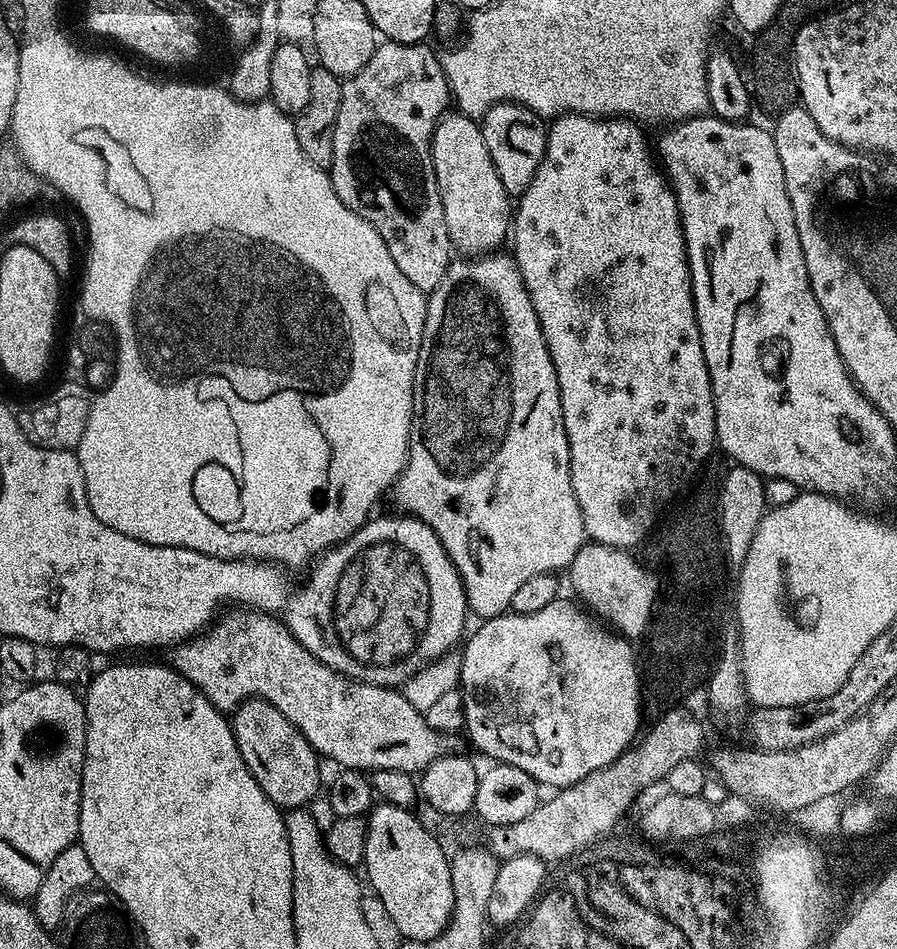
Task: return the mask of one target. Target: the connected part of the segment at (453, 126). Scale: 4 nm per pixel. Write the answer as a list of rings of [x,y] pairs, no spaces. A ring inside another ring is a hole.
[[[459,110],[449,111],[440,117],[432,135],[432,165],[438,194],[442,198],[442,214],[446,214],[446,230],[452,240],[453,249],[461,257],[475,258],[497,251],[500,243],[510,236],[510,225],[514,219],[514,204],[490,162],[490,150],[486,150],[486,138],[482,138],[480,124],[473,117],[465,116]]]

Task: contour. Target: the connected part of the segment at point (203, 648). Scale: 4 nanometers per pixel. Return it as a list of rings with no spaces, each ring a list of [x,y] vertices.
[[[237,607],[223,613],[203,634],[185,640],[171,649],[171,667],[182,674],[219,712],[231,714],[246,700],[253,698],[270,702],[310,742],[310,746],[321,757],[329,756],[344,770],[359,770],[371,774],[378,770],[398,770],[419,774],[445,755],[445,737],[431,728],[403,691],[363,684],[330,670],[314,654],[294,638],[294,634],[283,620],[266,612]]]

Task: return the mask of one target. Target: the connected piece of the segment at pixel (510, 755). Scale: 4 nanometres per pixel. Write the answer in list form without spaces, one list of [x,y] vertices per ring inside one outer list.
[[[557,598],[554,602],[550,602],[550,606],[542,606],[542,610],[534,610],[534,614],[518,614],[517,612],[509,611],[502,616],[487,617],[483,622],[477,623],[480,625],[477,626],[476,633],[472,637],[469,635],[463,641],[462,649],[464,648],[464,652],[461,651],[459,653],[459,687],[464,694],[463,731],[465,733],[468,732],[469,742],[482,755],[489,756],[489,761],[518,766],[518,770],[526,770],[526,774],[530,774],[535,778],[537,784],[541,786],[549,784],[552,790],[568,788],[571,784],[577,784],[590,773],[606,767],[610,762],[614,762],[623,752],[628,751],[630,745],[637,739],[638,733],[641,731],[642,689],[640,686],[638,660],[634,652],[632,656],[632,648],[628,645],[631,643],[615,631],[609,630],[599,619],[589,615],[579,603],[573,602],[571,599],[569,599],[570,601],[564,599]]]

